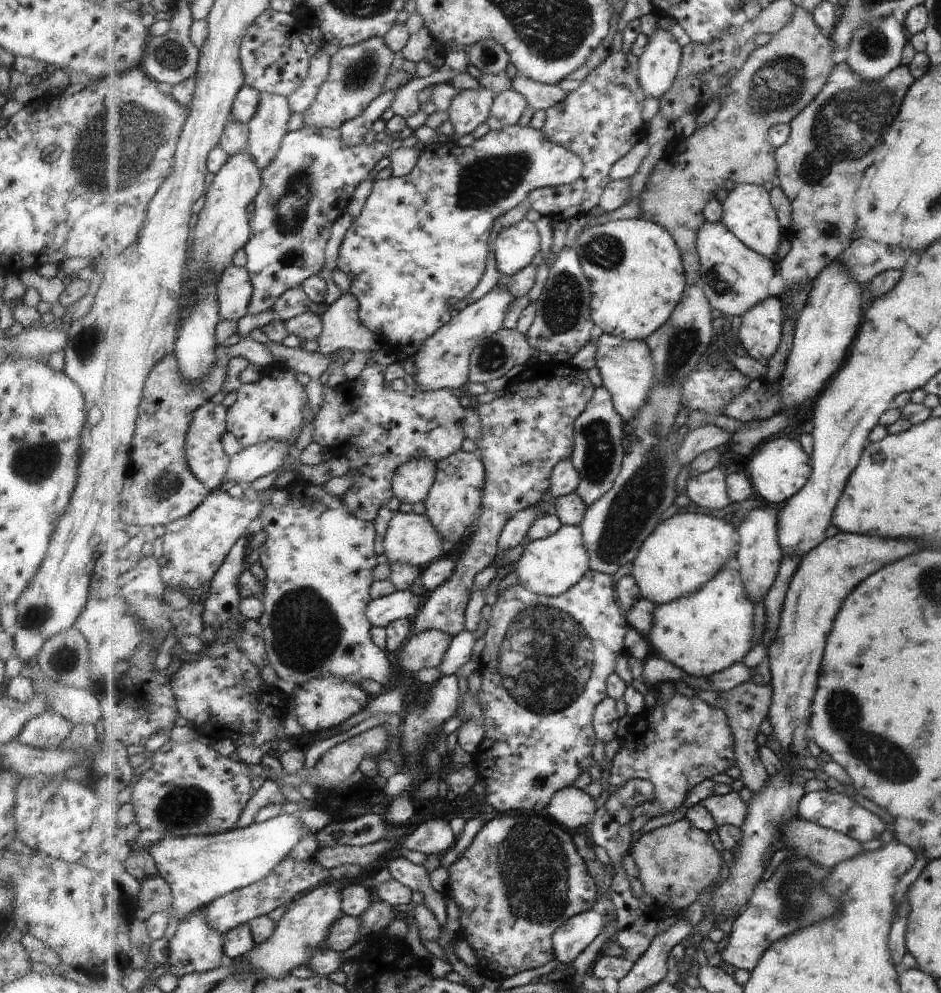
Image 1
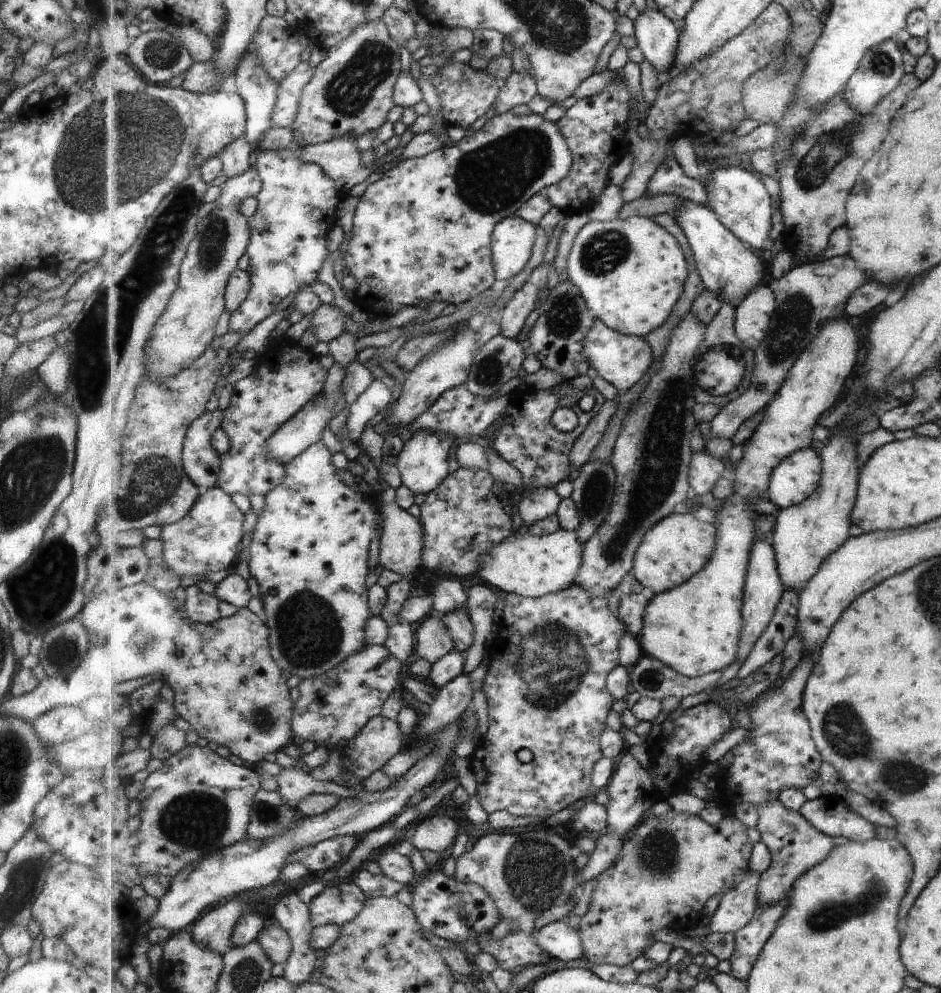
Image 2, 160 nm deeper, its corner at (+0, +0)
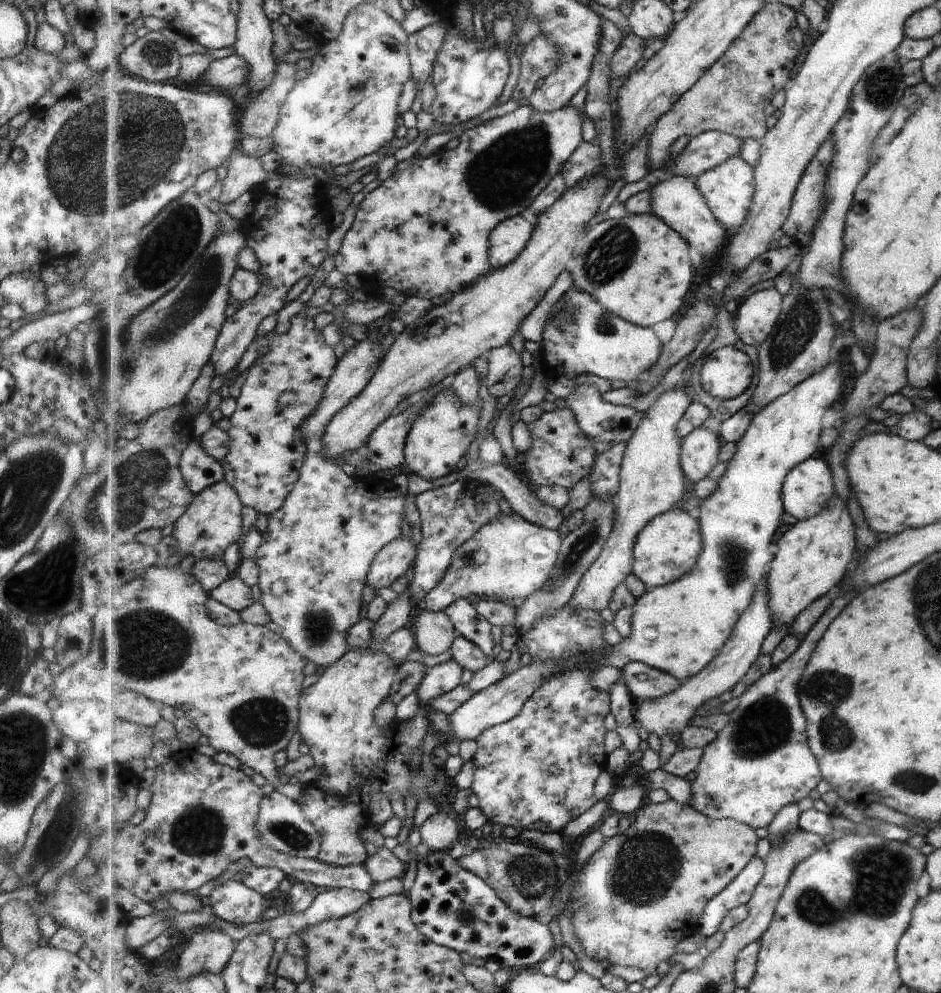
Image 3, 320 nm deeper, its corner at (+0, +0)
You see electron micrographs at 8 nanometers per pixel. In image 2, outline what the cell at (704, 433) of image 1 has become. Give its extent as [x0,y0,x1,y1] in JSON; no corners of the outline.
[707,254,865,442]

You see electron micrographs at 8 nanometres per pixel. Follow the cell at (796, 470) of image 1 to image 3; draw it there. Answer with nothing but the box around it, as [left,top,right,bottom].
[783,457,836,521]

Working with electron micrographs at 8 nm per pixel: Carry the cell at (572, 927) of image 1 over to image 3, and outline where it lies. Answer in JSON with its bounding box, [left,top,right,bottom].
[409,851,555,968]

